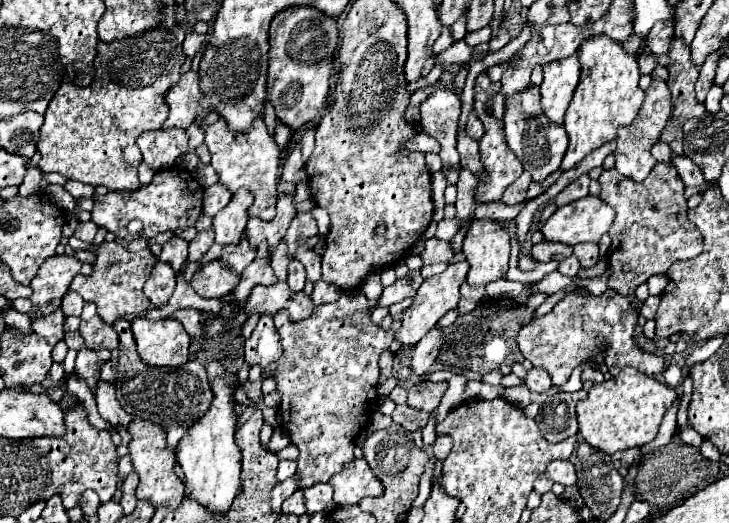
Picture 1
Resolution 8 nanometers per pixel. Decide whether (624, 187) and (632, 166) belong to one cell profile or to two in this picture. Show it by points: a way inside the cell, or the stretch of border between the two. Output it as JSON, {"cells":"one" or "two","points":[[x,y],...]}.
{"cells":"two","points":[[615,169],[622,176],[627,176],[636,182],[641,182],[648,177],[648,174],[650,174],[652,168],[657,163]]}

